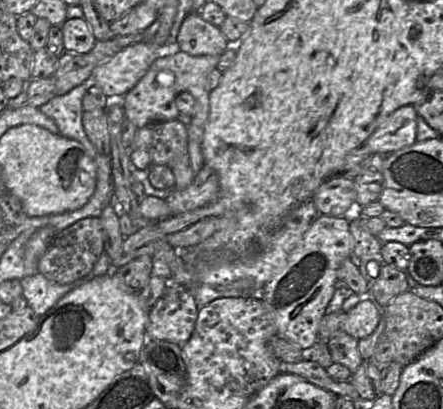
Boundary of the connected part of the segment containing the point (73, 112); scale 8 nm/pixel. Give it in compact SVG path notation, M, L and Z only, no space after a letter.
M85 82L68 93L55 96L39 107L39 110L51 118L58 127L60 135L78 141L94 161L98 154L91 146L82 123L82 101L91 82Z

